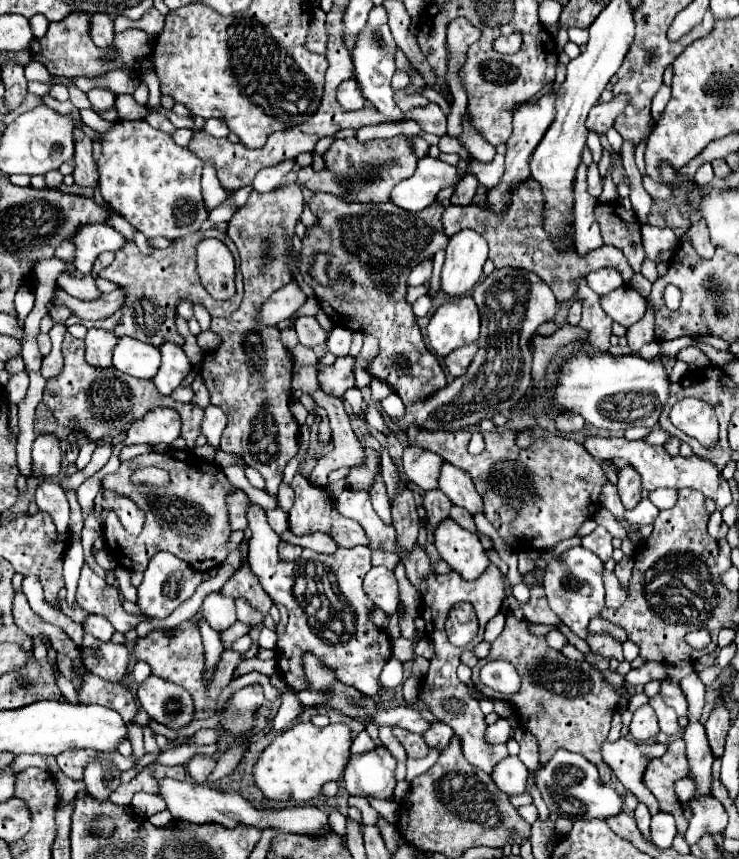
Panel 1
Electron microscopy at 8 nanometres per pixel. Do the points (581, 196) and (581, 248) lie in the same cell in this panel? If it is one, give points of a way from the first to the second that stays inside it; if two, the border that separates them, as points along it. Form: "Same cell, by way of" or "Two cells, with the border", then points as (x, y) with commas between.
Same cell, by way of (583, 222)

